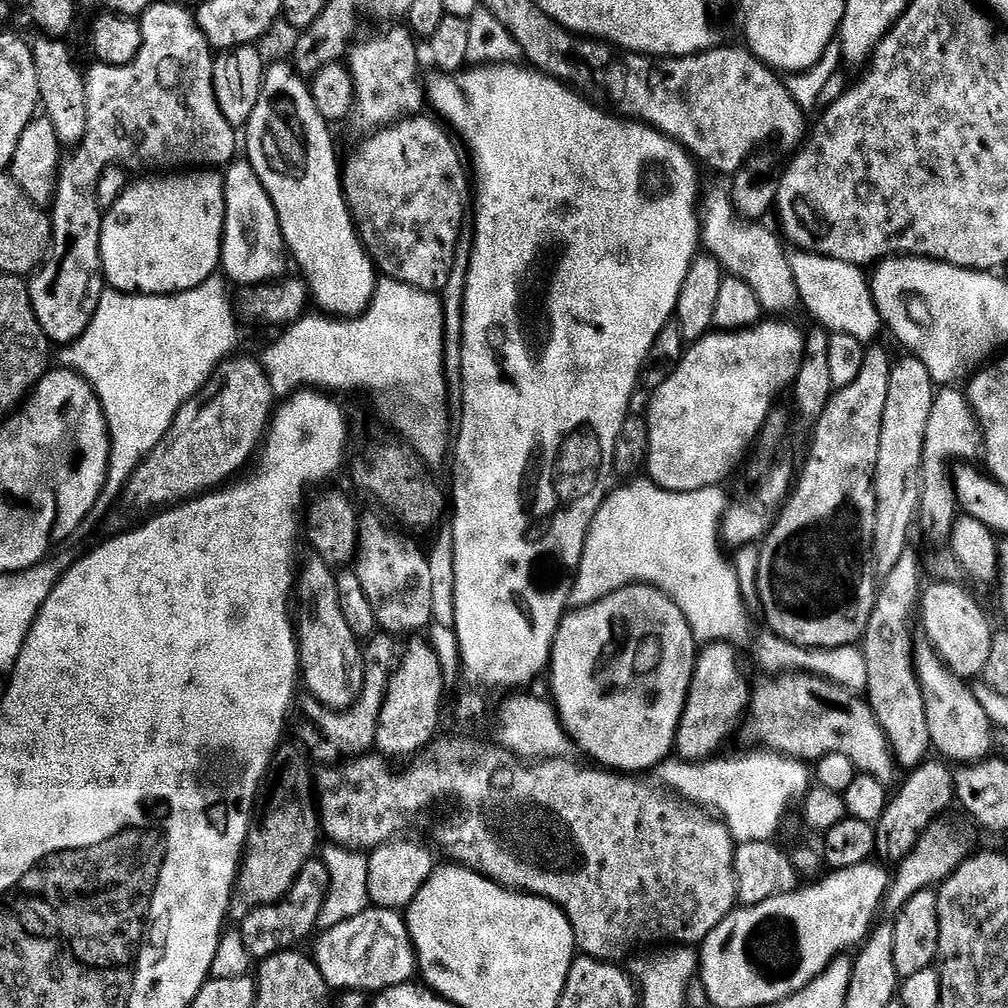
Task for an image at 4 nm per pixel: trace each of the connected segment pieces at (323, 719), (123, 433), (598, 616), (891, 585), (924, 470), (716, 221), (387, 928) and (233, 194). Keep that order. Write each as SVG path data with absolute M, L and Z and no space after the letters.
M377 634L363 645L364 681L360 698L350 708L327 708L313 696L305 695L295 705L295 739L306 749L313 761L321 760L324 766L335 766L341 762L355 760L357 756L367 756L375 749L376 731L380 725L380 715L384 698L388 693L388 683L396 672L402 655L401 645L396 645L397 637L392 634Z
M213 278L202 282L202 286L194 290L176 292L173 296L137 296L105 290L90 326L86 326L79 338L61 351L64 353L59 363L71 372L78 372L94 390L104 411L108 423L108 441L112 444L104 488L85 520L78 526L74 535L76 540L86 539L92 528L103 522L112 503L121 499L134 470L147 458L150 450L162 442L180 407L204 387L219 364L237 351L236 343L240 340L240 332L236 329L238 317L227 287L229 285L223 279Z
M632 584L628 588L620 588L614 594L602 598L597 604L569 611L560 619L560 625L552 643L552 658L550 661L552 693L550 693L550 696L556 705L556 710L560 714L560 721L564 723L564 728L568 731L568 737L572 740L573 745L579 751L581 748L592 759L589 761L621 774L644 774L647 768L659 769L662 761L669 759L673 755L676 730L684 713L684 704L688 700L688 691L692 685L692 673L696 671L697 655L698 645L694 634L690 630L690 622L686 622L682 610L678 610L678 606L665 592L653 588L651 584Z
M904 551L894 570L879 581L874 610L870 614L870 622L866 622L866 634L862 641L866 658L866 699L874 718L878 718L878 726L882 726L886 734L897 765L904 770L917 768L929 759L933 751L930 726L926 723L926 702L916 677L916 664L912 661L912 624L922 591L922 560L920 564L913 552Z
M956 386L941 387L936 394L934 410L930 410L930 422L926 422L926 442L920 467L918 524L924 527L930 539L947 541L958 515L956 491L952 485L954 465L957 462L979 461L983 450L984 434L968 404L967 395Z
M705 191L698 215L703 251L715 258L727 275L742 278L742 282L746 282L746 286L758 294L758 302L762 302L765 313L788 314L792 307L800 304L798 286L788 261L789 253L784 252L785 241L775 231L772 233L770 229L763 228L765 225L760 222L741 220L727 191Z
M369 906L362 914L321 931L315 940L310 955L332 990L379 994L385 988L409 983L418 972L408 921L394 908Z
M240 158L227 165L223 177L226 198L224 245L220 251L223 275L236 286L266 284L283 277L286 249L282 230L274 202L270 202L270 194L266 194L258 174L254 174L247 159Z

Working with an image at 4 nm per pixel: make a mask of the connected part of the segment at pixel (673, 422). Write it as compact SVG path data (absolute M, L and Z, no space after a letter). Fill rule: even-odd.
M768 318L759 324L755 324L752 328L743 328L741 332L721 332L713 330L700 340L689 343L685 354L680 360L680 364L674 370L674 374L670 374L670 378L666 378L666 382L662 382L662 386L658 386L651 393L652 401L648 404L648 412L646 411L646 419L648 429L650 430L650 450L648 451L648 463L646 465L647 479L651 480L660 488L665 488L671 492L693 492L694 490L702 490L703 488L715 488L723 485L724 479L735 470L740 464L740 459L748 452L748 447L759 437L764 431L764 423L768 421L768 416L774 411L776 399L780 396L780 391L791 389L792 381L796 379L800 363L804 357L804 338L806 332L802 327L791 324L788 318Z

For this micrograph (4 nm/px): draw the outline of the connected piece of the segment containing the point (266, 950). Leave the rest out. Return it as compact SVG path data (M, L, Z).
M314 858L306 862L306 866L302 866L298 878L294 878L294 884L281 900L246 914L246 918L239 921L238 929L251 959L259 962L270 958L270 954L278 954L303 945L300 943L308 935L311 937L317 931L322 914L322 902L326 902L326 894L329 890L330 872L324 865L323 859Z

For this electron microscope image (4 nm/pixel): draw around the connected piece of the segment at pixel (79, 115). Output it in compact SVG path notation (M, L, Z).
M37 35L37 40L31 41L30 47L34 66L38 70L38 90L43 115L54 122L54 131L58 133L58 142L65 149L71 150L82 142L88 121L88 99L84 85L85 73L80 72L72 52L68 49L68 40L54 36Z

